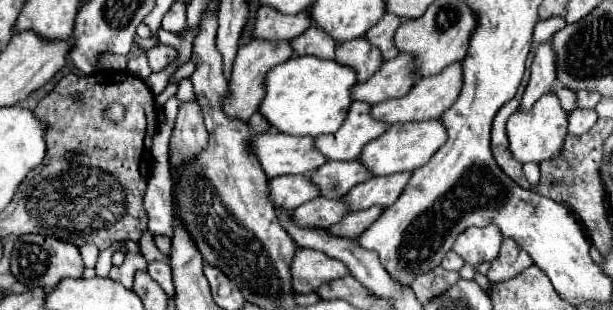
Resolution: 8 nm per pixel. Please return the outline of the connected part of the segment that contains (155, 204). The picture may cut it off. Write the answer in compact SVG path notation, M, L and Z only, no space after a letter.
M172 97L166 105L164 105L164 113L168 117L168 121L164 125L160 125L153 137L152 147L150 150L150 177L148 177L148 185L146 185L146 193L144 193L144 209L150 217L150 233L156 235L166 235L172 237L172 211L170 211L170 203L172 203L172 179L170 179L170 163L168 163L168 139L170 133L174 129L174 119L178 113L180 101L178 97Z

